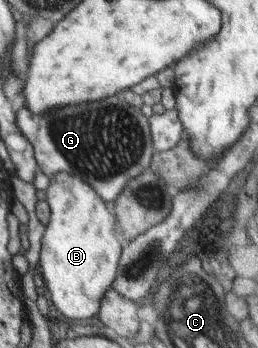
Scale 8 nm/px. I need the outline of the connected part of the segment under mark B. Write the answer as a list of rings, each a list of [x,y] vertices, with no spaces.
[[[60,172],[49,178],[46,202],[50,206],[50,219],[46,224],[40,244],[40,258],[36,265],[50,293],[52,310],[55,314],[72,321],[95,320],[103,297],[116,278],[116,264],[120,256],[120,242],[114,236],[114,218],[108,214],[108,206],[99,194],[86,182],[70,173]]]

